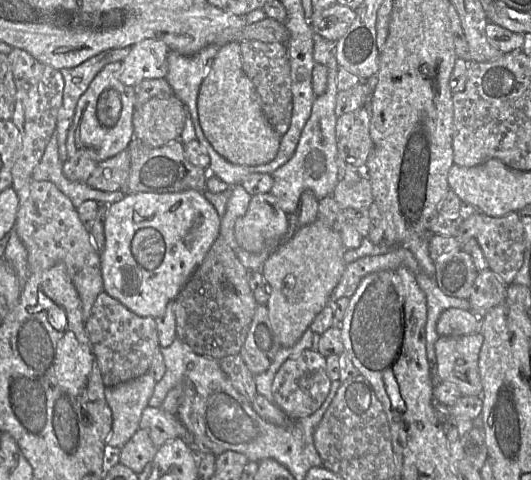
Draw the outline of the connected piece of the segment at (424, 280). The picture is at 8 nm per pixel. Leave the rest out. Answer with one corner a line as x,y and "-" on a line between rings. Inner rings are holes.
419,267
418,272
419,278
419,287
422,289
426,296
427,302
427,323
426,323
426,354
428,362
431,362
433,368
433,377
436,379
435,383
438,381
437,378
437,367
436,367
436,354
435,354
435,342
440,337
437,333
436,325
440,315
449,308
460,308
463,310
470,310
470,304
467,299
457,298
453,296
446,295
442,292
442,290
438,287
434,276
430,276
426,274

